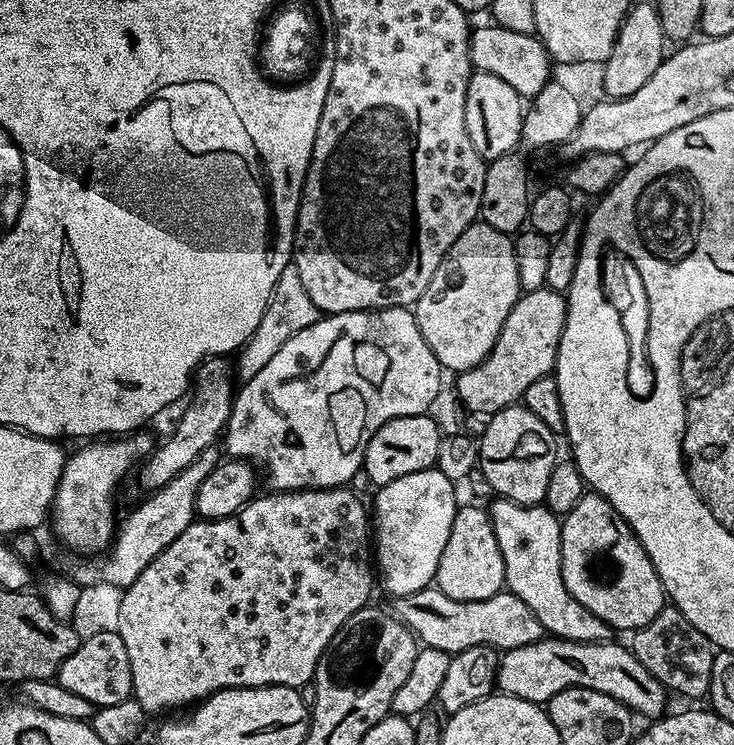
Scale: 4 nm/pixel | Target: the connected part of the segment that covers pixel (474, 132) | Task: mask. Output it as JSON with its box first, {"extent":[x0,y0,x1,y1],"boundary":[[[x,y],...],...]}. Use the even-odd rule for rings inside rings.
{"extent":[466,71,525,162],"boundary":[[[473,71],[466,90],[466,134],[470,134],[474,150],[478,150],[486,162],[497,160],[519,145],[525,111],[520,95],[502,82],[502,78],[489,72]]]}

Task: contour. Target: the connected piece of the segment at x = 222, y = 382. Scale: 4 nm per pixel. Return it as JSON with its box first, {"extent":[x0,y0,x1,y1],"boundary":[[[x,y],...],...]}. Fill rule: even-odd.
{"extent":[138,359,234,490],"boundary":[[[205,359],[194,376],[194,387],[190,392],[192,401],[185,406],[184,413],[181,414],[180,421],[177,422],[176,429],[172,432],[172,437],[161,448],[159,445],[154,454],[149,455],[139,465],[138,473],[140,472],[142,487],[148,488],[147,490],[155,490],[166,486],[166,482],[170,482],[170,478],[174,478],[179,472],[186,470],[186,466],[190,466],[190,462],[194,462],[194,458],[198,458],[198,454],[202,454],[202,450],[213,447],[221,439],[232,413],[234,399],[232,380],[234,381],[234,368],[227,359]]]}

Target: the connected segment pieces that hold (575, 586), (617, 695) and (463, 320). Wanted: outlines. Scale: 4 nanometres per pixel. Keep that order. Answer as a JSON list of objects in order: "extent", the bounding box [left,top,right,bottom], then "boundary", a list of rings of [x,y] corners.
[{"extent":[560,491,666,630],"boundary":[[[585,491],[584,497],[563,517],[560,525],[560,553],[562,554],[562,578],[566,582],[566,590],[590,610],[602,622],[606,622],[613,630],[628,628],[635,630],[646,626],[666,606],[666,593],[658,578],[658,570],[654,570],[654,562],[646,554],[642,542],[634,534],[634,530],[602,498],[597,492]]]},{"extent":[496,638,670,718],"boundary":[[[545,638],[517,648],[507,649],[500,656],[500,669],[496,672],[496,688],[503,695],[517,696],[531,704],[547,705],[554,694],[567,688],[589,688],[598,690],[618,702],[622,702],[633,713],[659,718],[665,715],[664,703],[670,699],[663,684],[634,658],[631,647],[624,648],[617,642],[583,644],[573,640]]]},{"extent":[414,222,521,374],"boundary":[[[483,222],[472,224],[450,246],[444,261],[434,270],[430,286],[414,305],[418,330],[422,330],[426,346],[434,350],[441,369],[459,374],[481,364],[490,354],[506,314],[521,295],[513,237]]]}]

